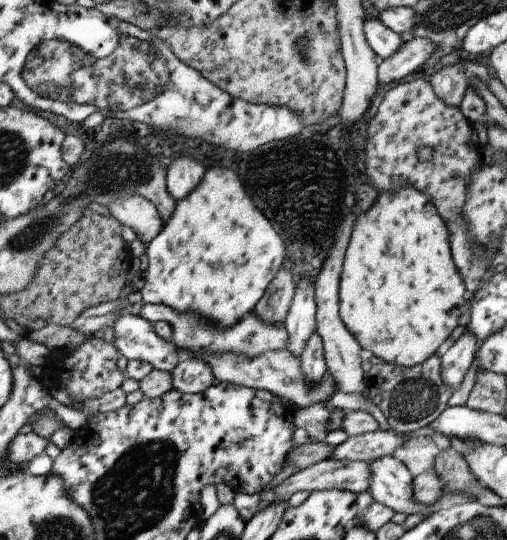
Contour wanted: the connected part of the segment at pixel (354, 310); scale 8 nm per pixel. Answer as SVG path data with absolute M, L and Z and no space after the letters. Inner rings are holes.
M407 186L386 194L380 194L375 200L374 207L358 219L354 235L352 235L352 241L349 243L350 247L348 247L348 255L345 257L339 286L341 319L344 321L346 328L356 337L366 354L373 354L384 360L384 362L398 365L400 368L410 368L430 360L430 357L438 353L438 349L448 342L452 331L458 327L460 317L462 317L462 309L466 309L464 301L467 301L467 299L464 299L464 291L467 291L464 289L464 279L461 277L453 257L449 227L446 226L445 219L438 214L437 206L433 203L433 199L414 186Z

